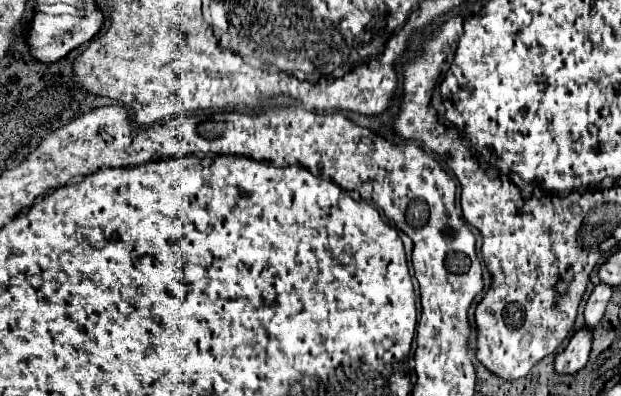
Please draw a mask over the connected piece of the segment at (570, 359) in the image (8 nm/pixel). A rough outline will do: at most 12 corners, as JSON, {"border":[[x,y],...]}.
{"border":[[581,328],[555,356],[557,374],[579,372],[591,352],[591,330]]}

